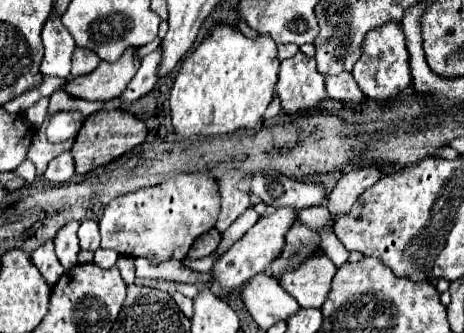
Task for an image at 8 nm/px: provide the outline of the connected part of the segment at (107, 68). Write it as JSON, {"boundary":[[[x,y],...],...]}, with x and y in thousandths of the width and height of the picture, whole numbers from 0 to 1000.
{"boundary":[[[276,141],[250,189],[216,183],[216,195],[198,219],[155,237],[142,255],[142,273],[159,291],[190,303],[250,297],[267,279],[267,261],[276,261],[297,201],[302,183],[293,171],[293,141]]]}

